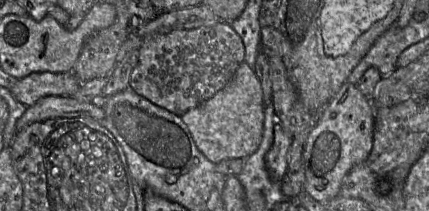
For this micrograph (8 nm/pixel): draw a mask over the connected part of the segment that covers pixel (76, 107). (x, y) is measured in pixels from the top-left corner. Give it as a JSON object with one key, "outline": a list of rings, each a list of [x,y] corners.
{"outline":[[[48,96],[27,107],[16,123],[16,132],[27,126],[55,118],[92,118],[101,122],[105,112],[98,102],[79,101],[72,96]]]}

